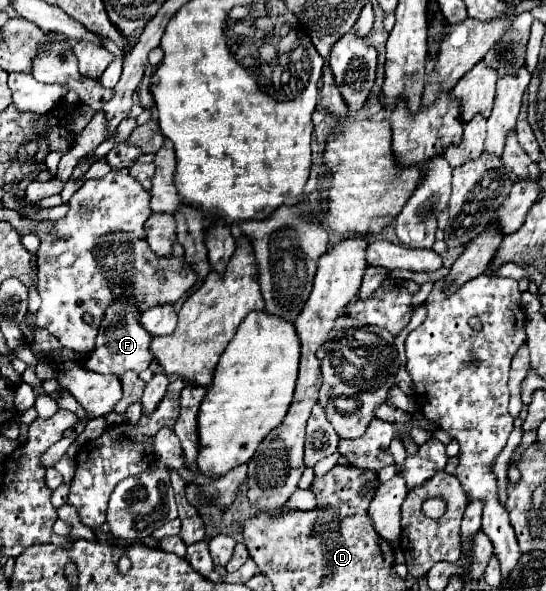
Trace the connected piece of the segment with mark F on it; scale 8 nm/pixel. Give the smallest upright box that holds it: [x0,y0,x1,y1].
[85,298,153,376]

